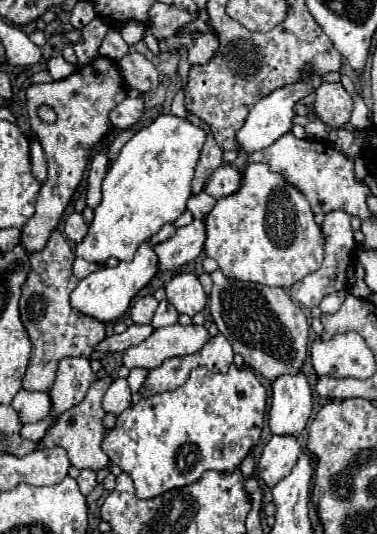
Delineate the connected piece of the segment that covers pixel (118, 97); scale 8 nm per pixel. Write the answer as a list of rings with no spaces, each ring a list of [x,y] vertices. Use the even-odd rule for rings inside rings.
[[[96,56],[90,64],[78,68],[72,76],[64,80],[54,80],[50,84],[34,84],[26,90],[26,106],[32,124],[48,160],[48,178],[42,184],[36,200],[36,212],[22,228],[22,244],[32,252],[40,252],[50,238],[50,232],[58,226],[64,216],[66,206],[70,204],[78,184],[82,182],[84,170],[92,156],[92,148],[110,132],[110,110],[126,98],[126,82],[120,74],[120,68],[114,60],[106,56]],[[40,104],[48,104],[58,114],[54,124],[44,124],[36,110]]]

